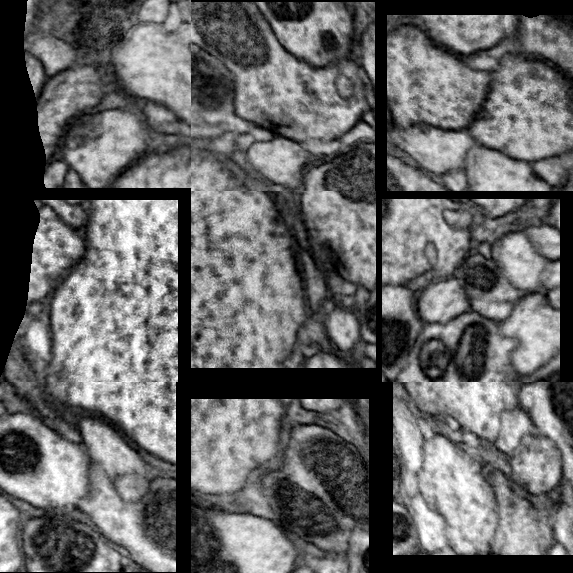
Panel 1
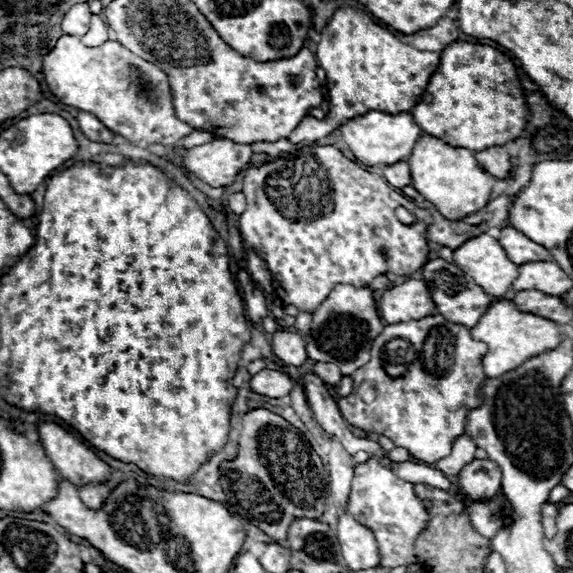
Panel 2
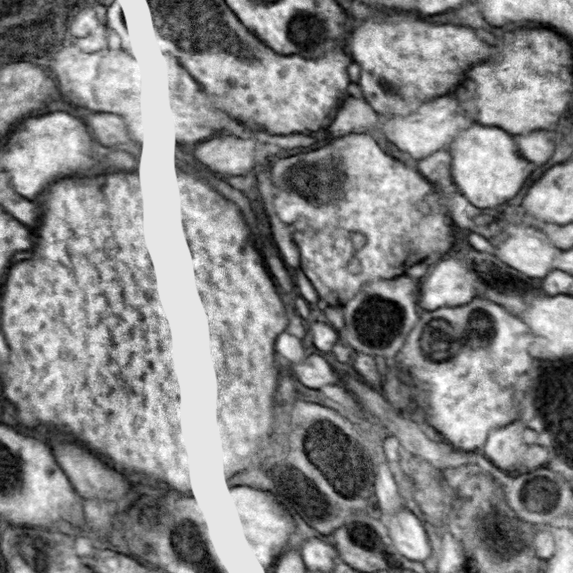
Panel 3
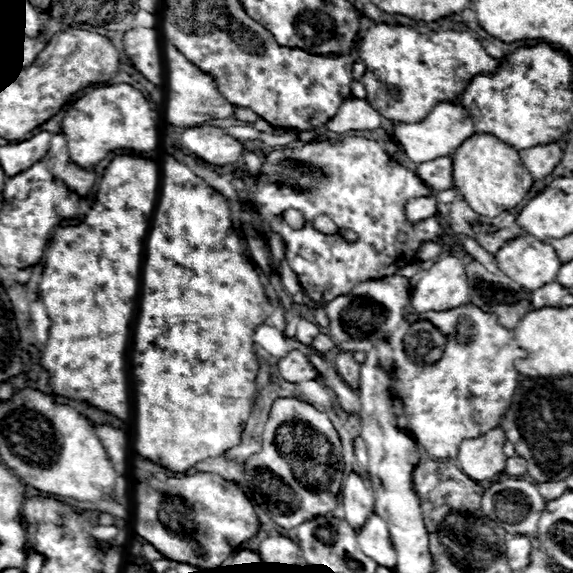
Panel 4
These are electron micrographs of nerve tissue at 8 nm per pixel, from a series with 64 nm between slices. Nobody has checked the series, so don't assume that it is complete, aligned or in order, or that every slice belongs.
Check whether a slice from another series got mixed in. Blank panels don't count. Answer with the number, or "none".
none

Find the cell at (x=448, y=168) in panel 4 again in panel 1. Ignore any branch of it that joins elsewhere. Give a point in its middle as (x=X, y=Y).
(x=455, y=180)

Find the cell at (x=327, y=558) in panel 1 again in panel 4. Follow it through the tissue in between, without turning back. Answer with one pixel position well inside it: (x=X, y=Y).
(x=276, y=552)

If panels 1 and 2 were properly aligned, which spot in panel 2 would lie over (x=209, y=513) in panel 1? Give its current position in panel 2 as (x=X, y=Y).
(x=161, y=492)

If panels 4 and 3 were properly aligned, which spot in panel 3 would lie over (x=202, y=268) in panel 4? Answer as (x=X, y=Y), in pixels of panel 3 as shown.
(x=222, y=281)

